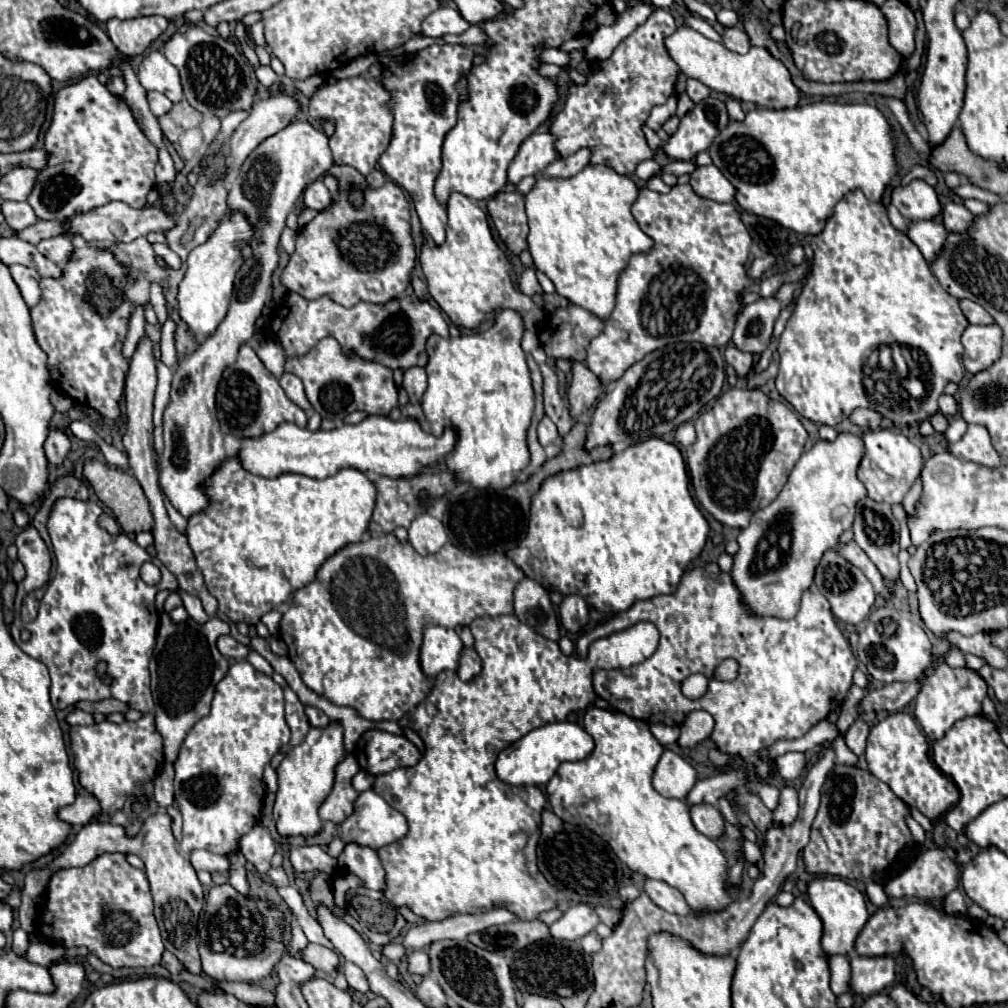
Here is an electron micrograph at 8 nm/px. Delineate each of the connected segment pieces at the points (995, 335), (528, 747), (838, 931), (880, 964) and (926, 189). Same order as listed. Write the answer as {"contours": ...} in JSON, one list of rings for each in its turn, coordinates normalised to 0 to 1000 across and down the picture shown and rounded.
{"contours":[[[[988,320],[984,322],[960,322],[954,330],[954,360],[958,368],[970,370],[978,366],[992,354],[994,342],[994,328]]],[[[542,717],[524,729],[520,729],[516,735],[506,739],[494,749],[492,755],[492,767],[494,771],[504,779],[542,779],[548,769],[552,767],[554,759],[560,755],[575,755],[583,751],[589,743],[587,731],[573,721],[571,717]]],[[[812,870],[802,878],[802,896],[808,900],[808,904],[813,908],[817,916],[817,928],[815,928],[815,941],[819,947],[837,947],[841,949],[847,943],[849,930],[861,916],[861,902],[857,888],[843,876],[829,872],[829,870]]],[[[845,949],[845,971],[843,985],[851,989],[867,987],[887,977],[887,951],[885,949]]],[[[907,178],[901,184],[891,184],[885,189],[885,201],[899,217],[925,217],[933,211],[933,201],[927,186],[915,178]]]]}

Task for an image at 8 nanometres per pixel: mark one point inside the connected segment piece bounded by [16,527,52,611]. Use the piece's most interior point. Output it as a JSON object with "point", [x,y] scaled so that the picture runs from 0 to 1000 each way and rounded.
{"point":[32,547]}

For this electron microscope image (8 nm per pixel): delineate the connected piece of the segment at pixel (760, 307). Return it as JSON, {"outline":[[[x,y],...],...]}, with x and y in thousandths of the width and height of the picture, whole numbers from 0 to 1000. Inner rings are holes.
{"outline":[[[754,295],[740,303],[728,324],[728,342],[742,350],[754,352],[764,342],[766,324],[774,309],[776,303],[772,295]]]}

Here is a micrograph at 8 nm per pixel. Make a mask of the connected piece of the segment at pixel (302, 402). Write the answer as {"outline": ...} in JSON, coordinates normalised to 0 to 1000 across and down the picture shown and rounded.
{"outline":[[[280,370],[278,382],[280,382],[280,386],[284,388],[284,392],[286,392],[294,402],[298,402],[302,408],[308,406],[308,400],[306,400],[306,396],[304,396],[304,390],[302,390],[302,384],[300,384],[300,378],[298,378],[294,372],[290,372],[290,370]]]}

